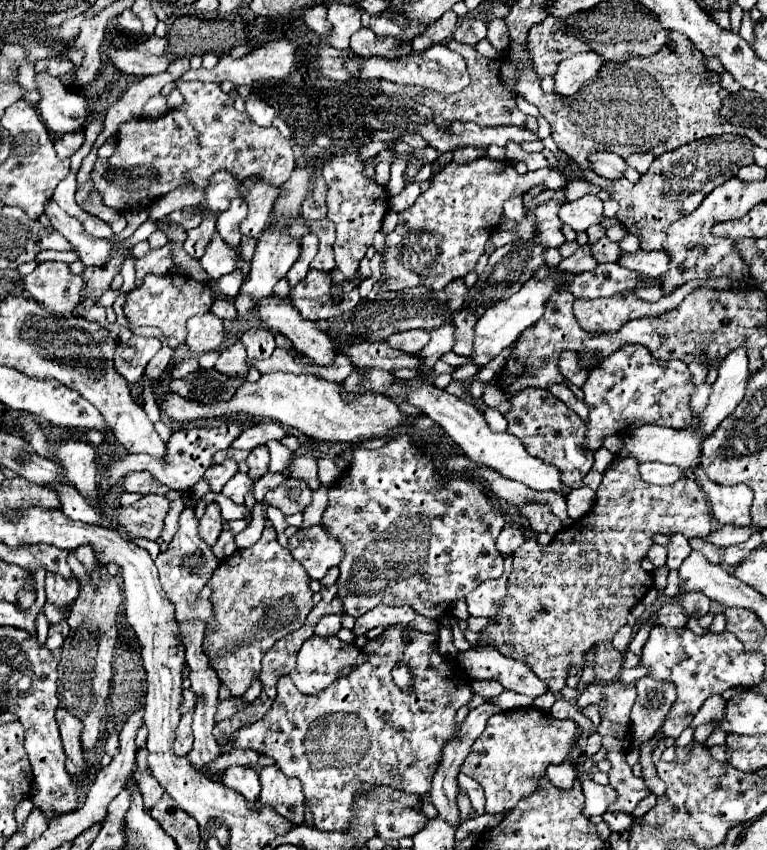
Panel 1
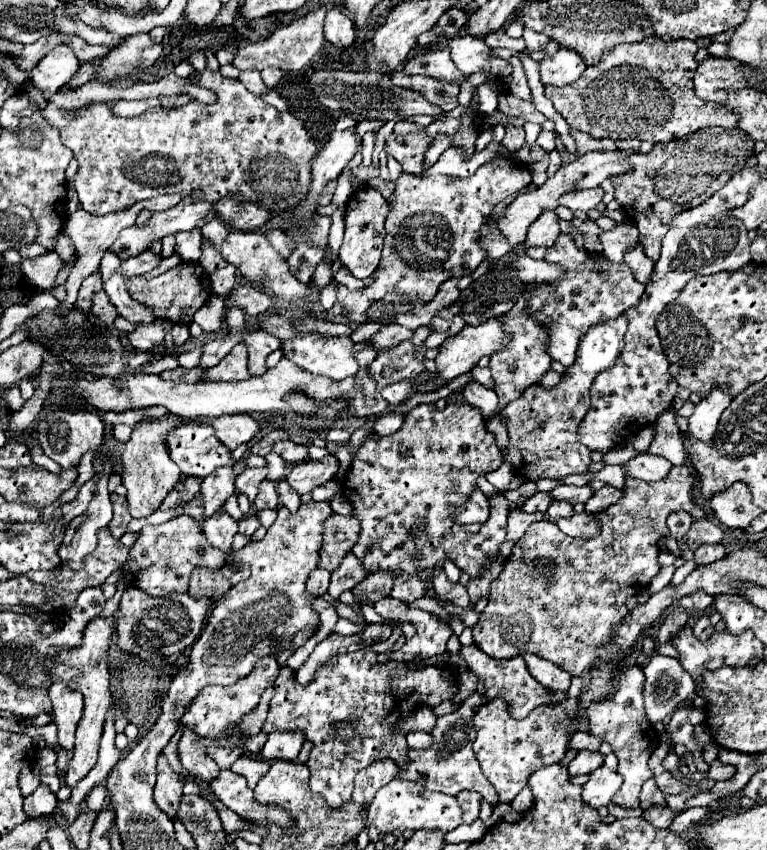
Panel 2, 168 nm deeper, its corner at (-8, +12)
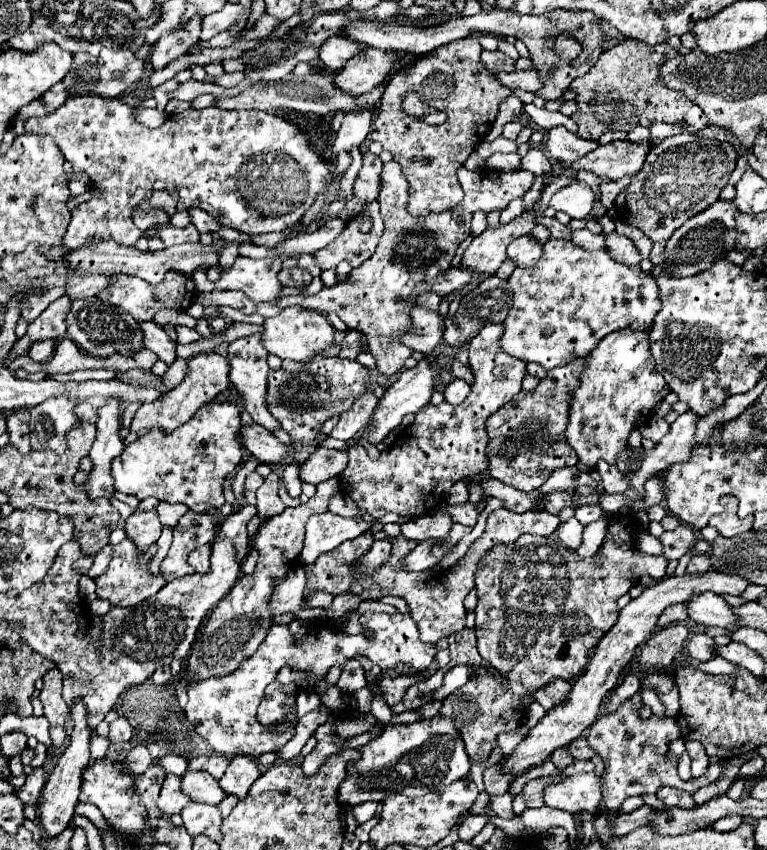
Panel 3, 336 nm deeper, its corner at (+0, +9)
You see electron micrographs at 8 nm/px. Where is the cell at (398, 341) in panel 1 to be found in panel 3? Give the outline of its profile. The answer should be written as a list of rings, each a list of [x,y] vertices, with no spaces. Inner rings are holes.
[[[348,329],[344,341],[342,341],[342,349],[338,353],[338,357],[342,359],[356,359],[356,355],[360,353],[360,347],[362,347],[362,333],[356,331],[356,329]]]

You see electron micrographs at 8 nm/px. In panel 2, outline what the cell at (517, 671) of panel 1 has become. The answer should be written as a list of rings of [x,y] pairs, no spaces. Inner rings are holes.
[[[522,656],[532,676],[548,690],[548,692],[566,692],[570,686],[570,674],[562,672],[556,664],[542,660],[540,656]]]

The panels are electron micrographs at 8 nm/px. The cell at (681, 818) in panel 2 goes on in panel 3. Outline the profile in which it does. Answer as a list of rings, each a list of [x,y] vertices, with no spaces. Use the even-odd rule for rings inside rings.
[[[728,815],[712,824],[712,828],[718,832],[728,832],[735,830],[744,822],[739,815]]]

